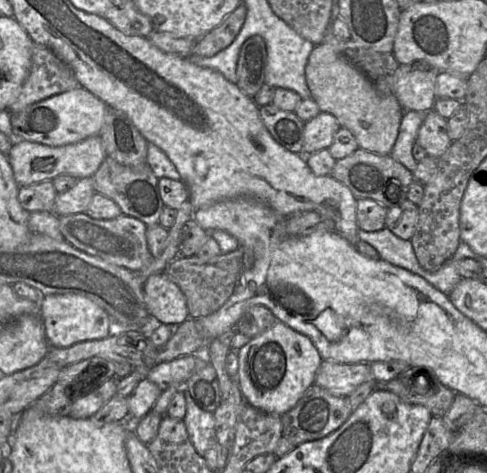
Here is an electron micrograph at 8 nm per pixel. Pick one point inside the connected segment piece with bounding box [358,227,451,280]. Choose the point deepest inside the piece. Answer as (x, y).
(398, 252)

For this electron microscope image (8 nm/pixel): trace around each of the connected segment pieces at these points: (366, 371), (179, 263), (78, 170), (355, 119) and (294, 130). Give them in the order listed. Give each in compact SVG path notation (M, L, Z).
M323 360L314 384L337 397L348 397L359 385L372 378L370 364L340 364Z
M245 251L234 252L204 260L197 255L177 257L165 269L165 274L175 282L186 297L190 318L204 318L218 311L234 294L245 271Z
M92 136L80 142L64 146L51 147L24 140L16 140L7 155L13 176L19 187L52 181L61 174L67 174L76 180L92 177L106 158L101 137Z
M316 45L306 64L305 77L311 98L321 112L336 117L355 137L358 146L380 156L391 155L405 110L395 95L380 95L368 77L332 45Z
M269 104L259 107L259 116L276 142L293 153L303 154L305 122L295 112L284 111Z

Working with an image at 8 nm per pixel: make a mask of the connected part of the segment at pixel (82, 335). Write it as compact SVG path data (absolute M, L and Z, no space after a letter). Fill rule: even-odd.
M78 295L43 296L39 302L39 318L51 348L68 348L80 342L105 339L115 330L101 307Z

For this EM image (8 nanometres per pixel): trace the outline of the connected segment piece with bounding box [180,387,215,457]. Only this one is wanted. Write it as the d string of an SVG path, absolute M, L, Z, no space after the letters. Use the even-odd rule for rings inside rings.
M182 387L186 400L186 415L183 419L188 437L200 456L213 445L215 437L214 414L199 408L185 387Z

